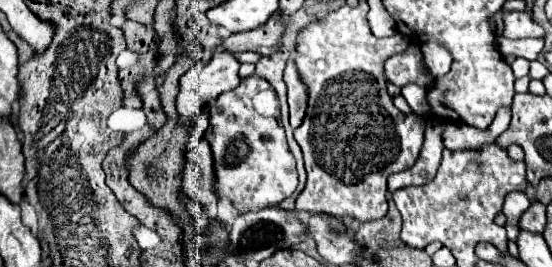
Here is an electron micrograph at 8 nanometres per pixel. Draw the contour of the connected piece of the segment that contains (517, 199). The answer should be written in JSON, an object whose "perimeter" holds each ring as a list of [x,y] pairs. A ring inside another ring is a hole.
{"perimeter":[[[514,191],[514,193],[510,193],[510,195],[506,195],[506,201],[504,201],[504,215],[508,217],[508,227],[506,227],[506,231],[508,231],[508,235],[510,235],[510,241],[514,241],[516,243],[516,239],[518,239],[518,219],[520,219],[520,215],[526,211],[530,207],[530,199],[524,195],[524,193],[518,193],[518,191]]]}

